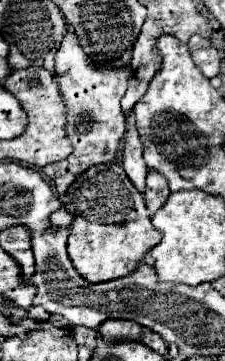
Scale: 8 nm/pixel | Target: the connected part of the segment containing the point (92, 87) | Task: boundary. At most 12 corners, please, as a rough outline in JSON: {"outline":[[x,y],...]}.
{"outline":[[68,26],[56,80],[72,156],[42,168],[58,194],[108,164],[126,130],[128,68],[96,68]]}

